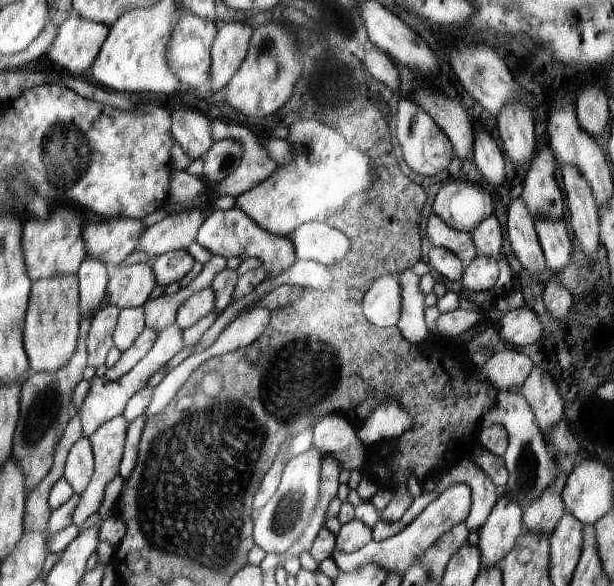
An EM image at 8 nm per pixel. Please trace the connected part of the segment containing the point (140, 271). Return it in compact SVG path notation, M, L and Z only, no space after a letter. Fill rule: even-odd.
M152 263L124 265L118 275L110 279L110 301L122 310L145 306L158 285L156 281Z

